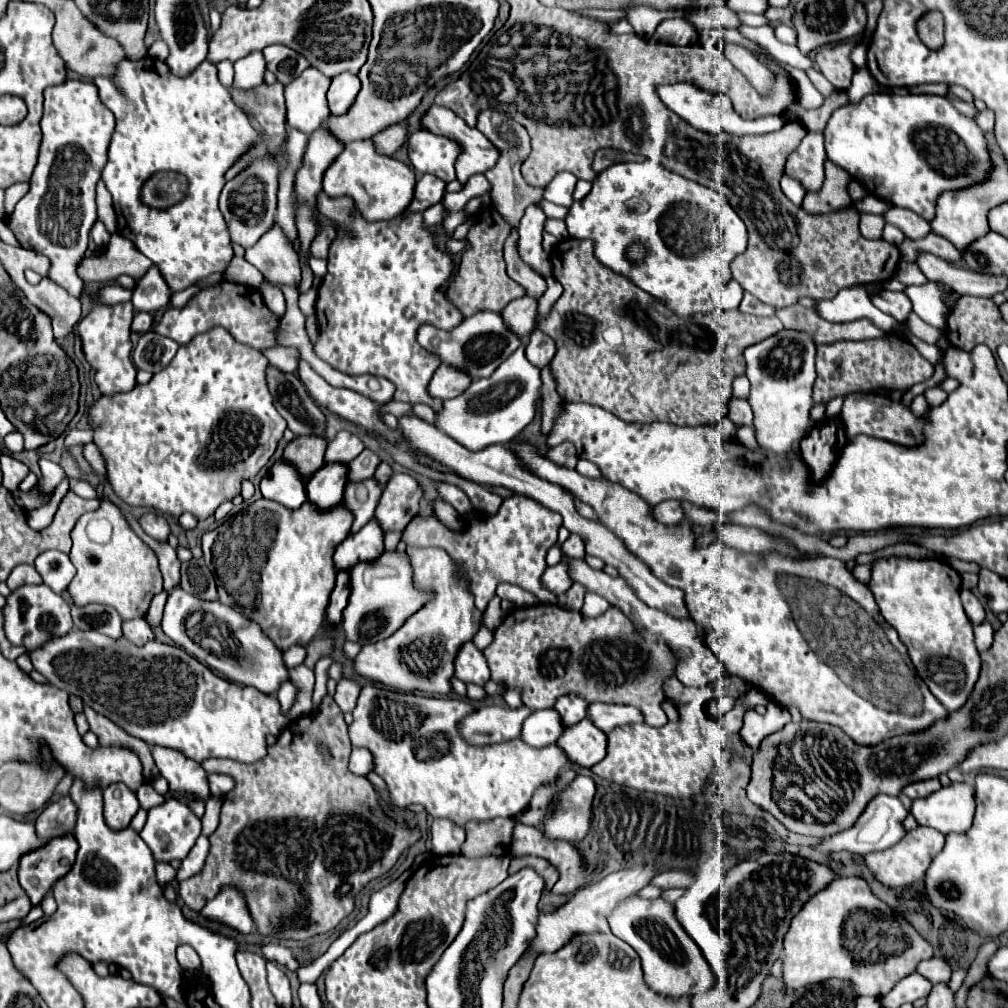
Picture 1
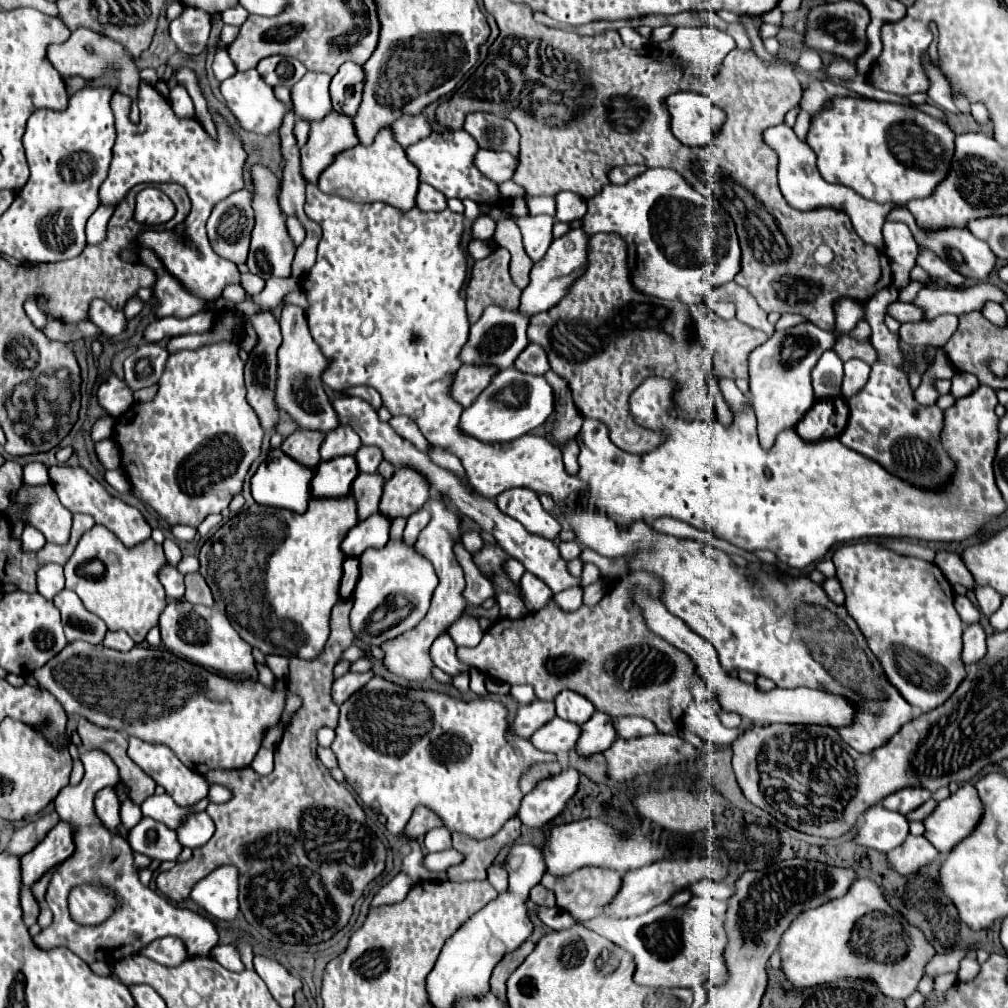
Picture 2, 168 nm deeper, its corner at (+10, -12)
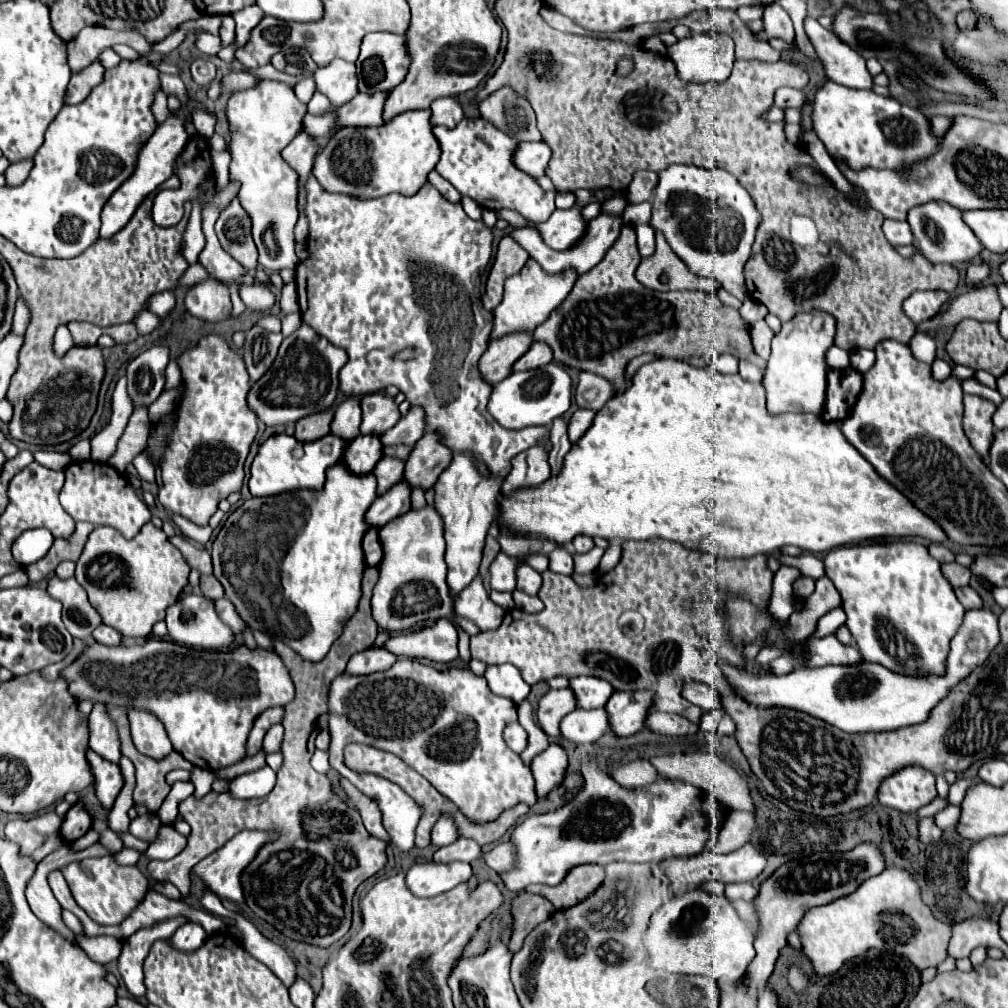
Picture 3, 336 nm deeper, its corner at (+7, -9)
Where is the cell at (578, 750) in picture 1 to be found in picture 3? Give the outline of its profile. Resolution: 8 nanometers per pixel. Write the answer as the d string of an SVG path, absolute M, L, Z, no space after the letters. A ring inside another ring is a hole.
M652 690L614 692L606 704L612 732L616 736L632 736L644 730L646 716L654 700L656 700L656 694L652 694Z

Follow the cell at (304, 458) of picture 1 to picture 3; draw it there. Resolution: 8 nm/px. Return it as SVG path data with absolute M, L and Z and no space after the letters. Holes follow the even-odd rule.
M328 408L322 414L312 414L308 418L302 418L296 422L296 432L294 436L302 442L312 442L318 440L322 436L326 436L330 432L330 422L334 418L334 410Z

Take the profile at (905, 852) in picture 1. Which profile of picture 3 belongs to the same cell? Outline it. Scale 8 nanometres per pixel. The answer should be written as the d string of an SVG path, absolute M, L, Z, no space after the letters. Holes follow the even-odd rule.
M934 816L920 820L920 840L922 842L936 842L942 836L942 830L934 824Z

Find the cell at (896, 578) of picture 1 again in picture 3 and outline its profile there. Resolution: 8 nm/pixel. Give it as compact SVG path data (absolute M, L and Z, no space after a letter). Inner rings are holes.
M892 540L892 542L868 542L868 544L856 544L856 546L842 546L842 548L836 548L836 550L830 550L826 556L824 556L824 572L826 576L832 580L832 584L836 586L836 590L840 592L842 596L842 608L844 612L848 614L848 620L846 620L846 626L850 628L852 636L854 636L854 642L862 654L864 660L868 662L878 662L894 672L900 672L900 674L908 674L908 676L918 676L920 670L922 674L944 674L944 666L946 666L946 656L948 656L948 648L950 648L950 640L954 638L956 630L960 628L962 624L962 618L964 618L964 606L958 602L950 582L942 576L940 572L940 562L936 562L926 546L922 544L916 544L916 542L902 542L902 540Z

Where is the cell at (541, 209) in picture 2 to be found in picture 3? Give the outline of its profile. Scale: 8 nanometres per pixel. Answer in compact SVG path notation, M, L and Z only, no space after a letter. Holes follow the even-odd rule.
M464 118L454 128L436 126L434 134L442 148L442 156L436 164L436 170L444 178L448 178L460 190L462 196L474 198L482 208L488 210L514 210L534 224L548 220L550 214L556 210L556 192L542 190L536 178L518 170L512 162L520 140L504 134L502 130L496 130L496 126L484 122L484 118Z

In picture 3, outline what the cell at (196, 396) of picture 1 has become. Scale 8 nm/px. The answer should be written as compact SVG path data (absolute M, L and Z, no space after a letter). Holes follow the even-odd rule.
M216 334L204 336L196 348L186 350L178 358L178 364L186 392L178 402L172 442L162 462L164 486L158 492L158 500L166 510L206 526L218 502L242 488L244 460L258 432L258 420L246 404L250 380L242 356L224 338Z

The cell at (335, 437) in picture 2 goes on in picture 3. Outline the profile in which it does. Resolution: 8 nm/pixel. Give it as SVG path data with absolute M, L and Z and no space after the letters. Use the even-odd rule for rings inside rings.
M350 398L344 400L336 412L334 412L334 422L332 422L332 434L340 438L350 438L354 440L360 434L360 422L362 422L362 408L360 408L360 398Z

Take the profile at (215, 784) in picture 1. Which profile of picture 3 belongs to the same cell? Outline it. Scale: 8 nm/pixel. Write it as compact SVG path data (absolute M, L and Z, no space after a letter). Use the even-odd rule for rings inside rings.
M270 766L242 774L230 782L230 792L236 798L262 798L274 788L276 772Z

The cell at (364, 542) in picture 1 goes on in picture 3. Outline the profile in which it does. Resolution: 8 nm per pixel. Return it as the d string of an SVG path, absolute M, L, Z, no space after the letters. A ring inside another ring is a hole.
M406 480L396 482L396 486L392 486L388 492L376 498L376 502L370 506L366 514L366 522L370 526L380 528L388 524L390 520L394 520L396 516L402 516L404 512L408 512L410 510L410 492L412 492L412 486L408 486Z

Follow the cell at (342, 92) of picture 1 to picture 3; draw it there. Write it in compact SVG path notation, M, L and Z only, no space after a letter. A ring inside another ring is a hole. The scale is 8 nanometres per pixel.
M372 32L366 34L362 40L362 52L356 62L358 78L360 78L360 92L384 92L392 90L396 84L400 84L408 72L412 58L408 54L408 42L406 34L392 34L392 32Z

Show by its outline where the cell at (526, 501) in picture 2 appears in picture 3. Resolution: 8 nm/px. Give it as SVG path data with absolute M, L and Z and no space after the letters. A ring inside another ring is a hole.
M532 446L512 458L512 470L504 480L502 492L512 492L524 486L538 486L550 476L548 450L544 446Z

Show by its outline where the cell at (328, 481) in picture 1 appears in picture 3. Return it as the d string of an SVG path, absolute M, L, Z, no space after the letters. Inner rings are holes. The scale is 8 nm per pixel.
M360 434L346 448L342 462L354 474L368 474L368 472L372 472L372 466L376 466L376 462L380 458L382 458L380 438L374 436L374 434L370 434L370 436Z

